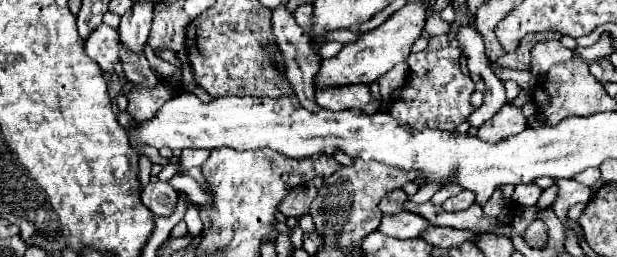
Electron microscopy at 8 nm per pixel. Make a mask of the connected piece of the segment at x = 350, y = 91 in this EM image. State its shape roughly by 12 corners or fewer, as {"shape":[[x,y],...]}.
{"shape":[[348,84],[316,90],[316,104],[326,110],[358,108],[374,114],[382,100],[368,86]]}

